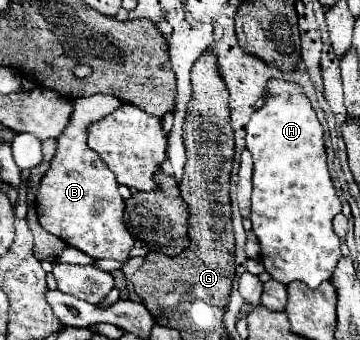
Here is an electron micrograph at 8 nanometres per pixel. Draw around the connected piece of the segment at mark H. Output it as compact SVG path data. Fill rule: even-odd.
M272 78L266 82L264 98L264 106L252 114L246 128L246 148L254 158L254 192L250 208L252 232L260 242L262 264L274 280L282 284L300 280L314 290L332 276L338 258L342 256L340 240L332 230L332 218L342 212L342 204L328 172L324 130L310 106L310 100L296 82Z

